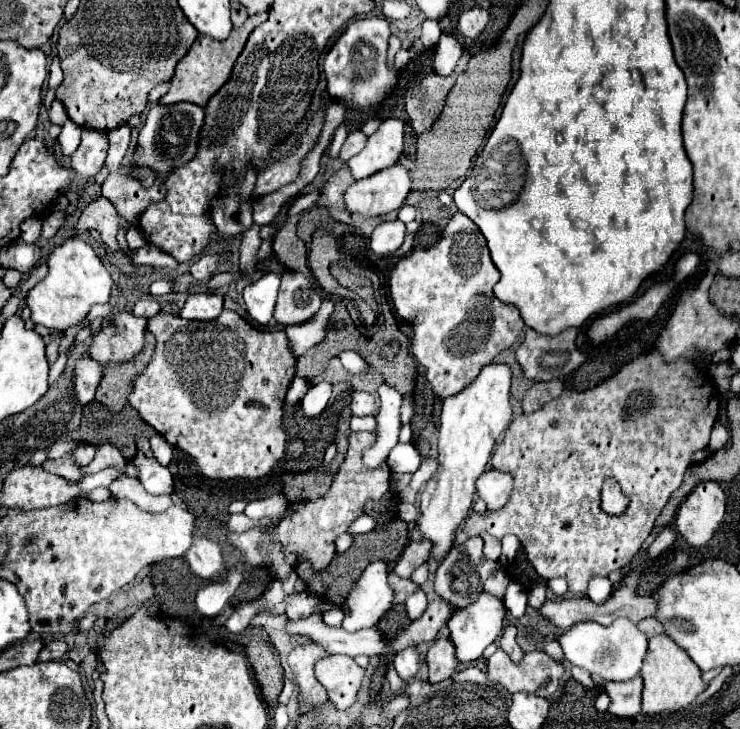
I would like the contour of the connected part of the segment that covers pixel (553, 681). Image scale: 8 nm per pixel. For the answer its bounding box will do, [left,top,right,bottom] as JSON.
[486,649,564,697]

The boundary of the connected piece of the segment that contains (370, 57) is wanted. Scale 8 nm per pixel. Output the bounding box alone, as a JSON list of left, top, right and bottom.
[324,17,396,107]

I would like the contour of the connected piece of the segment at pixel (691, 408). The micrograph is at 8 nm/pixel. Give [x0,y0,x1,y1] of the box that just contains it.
[464,349,720,597]

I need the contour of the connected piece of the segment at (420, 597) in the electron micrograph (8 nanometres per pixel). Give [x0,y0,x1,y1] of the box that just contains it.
[404,589,426,619]

